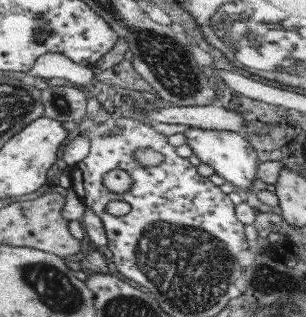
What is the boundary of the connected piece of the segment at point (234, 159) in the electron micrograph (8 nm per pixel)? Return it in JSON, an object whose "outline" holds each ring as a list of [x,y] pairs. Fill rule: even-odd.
{"outline":[[[191,127],[184,133],[186,144],[191,148],[192,154],[199,158],[201,163],[209,165],[225,182],[241,189],[241,191],[250,191],[253,181],[257,176],[257,153],[251,148],[251,145],[239,133],[226,130],[209,130]]]}

